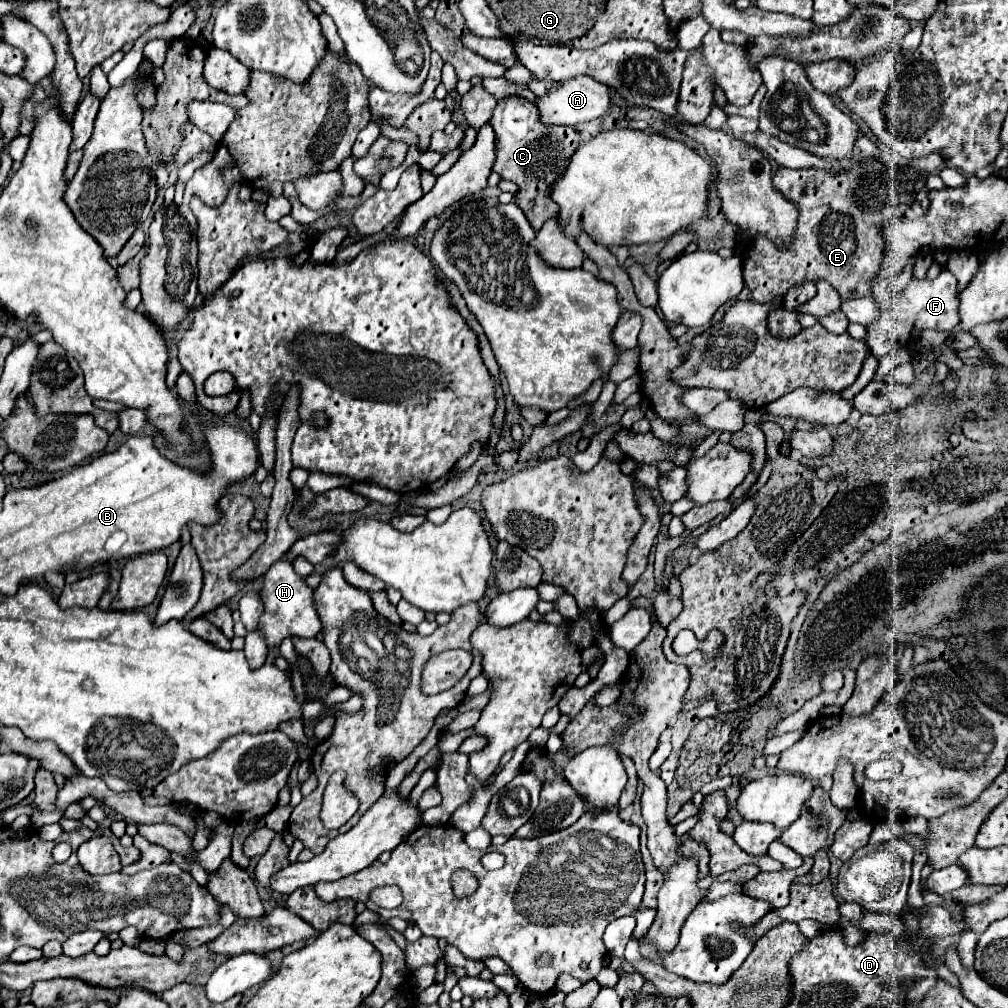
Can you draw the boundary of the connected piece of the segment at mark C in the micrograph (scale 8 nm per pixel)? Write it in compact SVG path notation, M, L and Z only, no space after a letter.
M518 96L500 100L490 124L498 138L496 162L492 170L498 172L504 180L512 180L520 186L516 204L522 208L532 228L538 232L550 216L558 218L558 212L556 212L558 206L550 200L550 186L560 178L570 156L578 148L580 134L570 126L564 126L564 128L544 126L538 120L536 106Z

